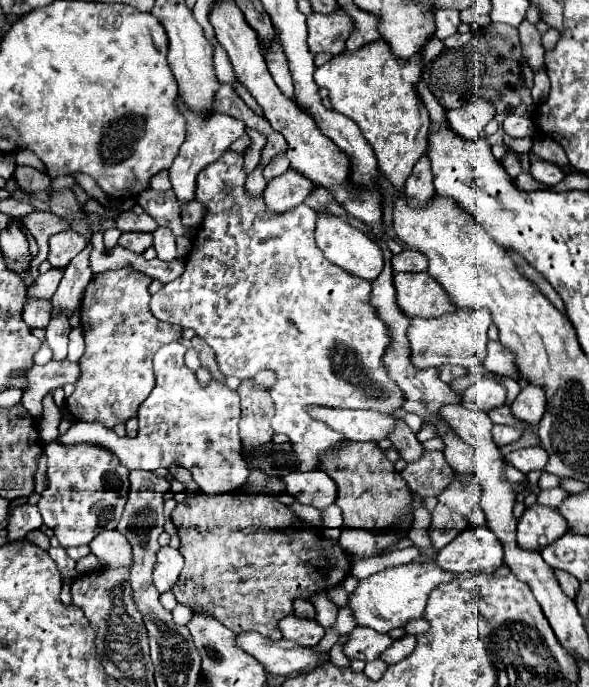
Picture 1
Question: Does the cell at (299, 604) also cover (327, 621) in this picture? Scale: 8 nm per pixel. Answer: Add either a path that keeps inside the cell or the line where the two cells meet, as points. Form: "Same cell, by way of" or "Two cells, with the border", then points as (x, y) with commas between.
Two cells, with the border (310, 600), (313, 603), (313, 606), (316, 610), (316, 616), (314, 617), (314, 619)

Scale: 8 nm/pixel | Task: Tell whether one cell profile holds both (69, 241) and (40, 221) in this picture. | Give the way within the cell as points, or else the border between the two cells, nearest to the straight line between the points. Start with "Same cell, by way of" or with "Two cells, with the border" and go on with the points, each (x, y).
Two cells, with the border (47, 260), (49, 251), (49, 238), (51, 238), (51, 236), (54, 236), (55, 234), (63, 233), (64, 231), (70, 229)

